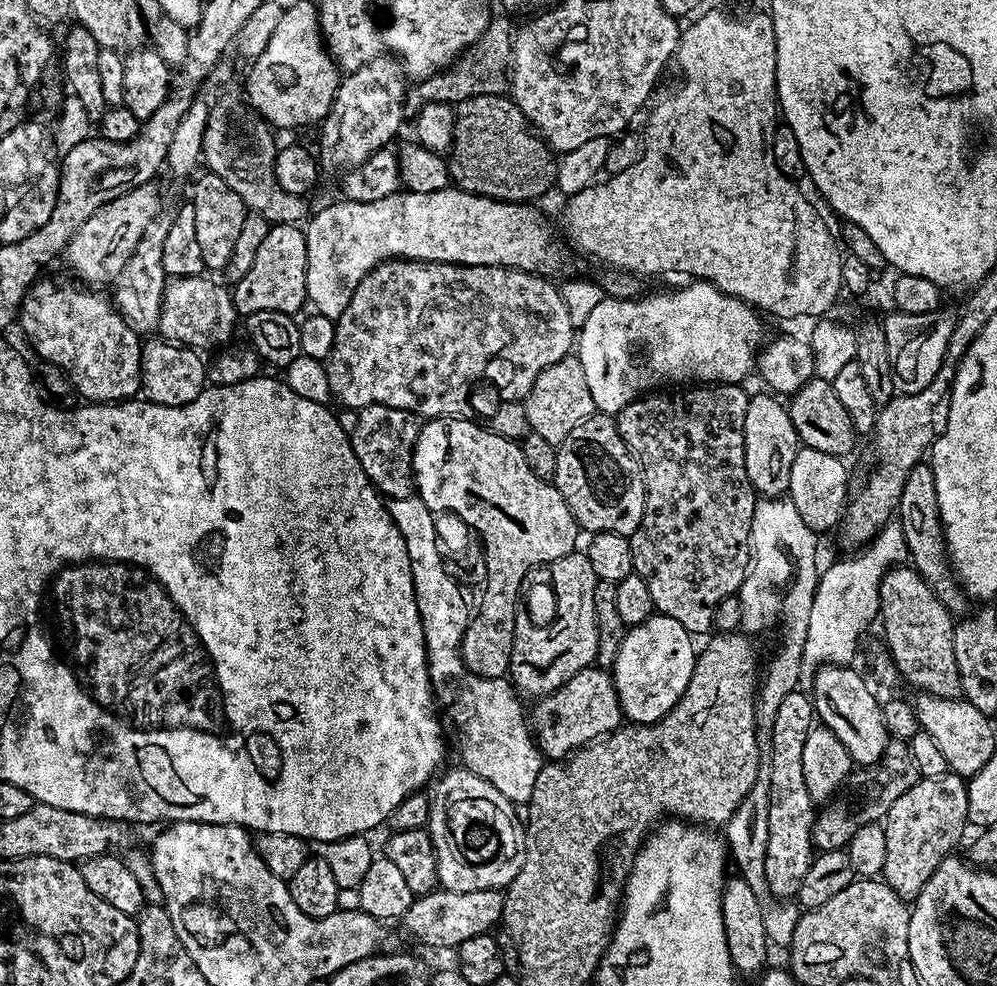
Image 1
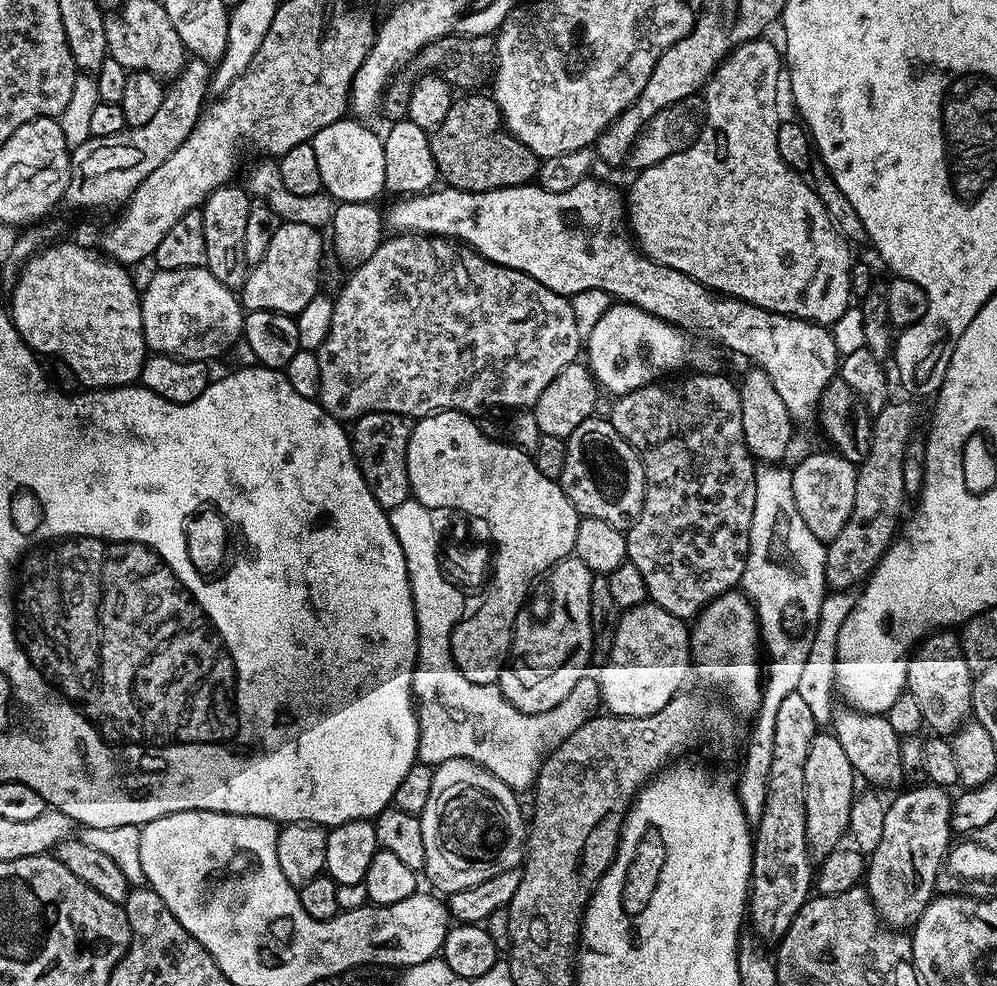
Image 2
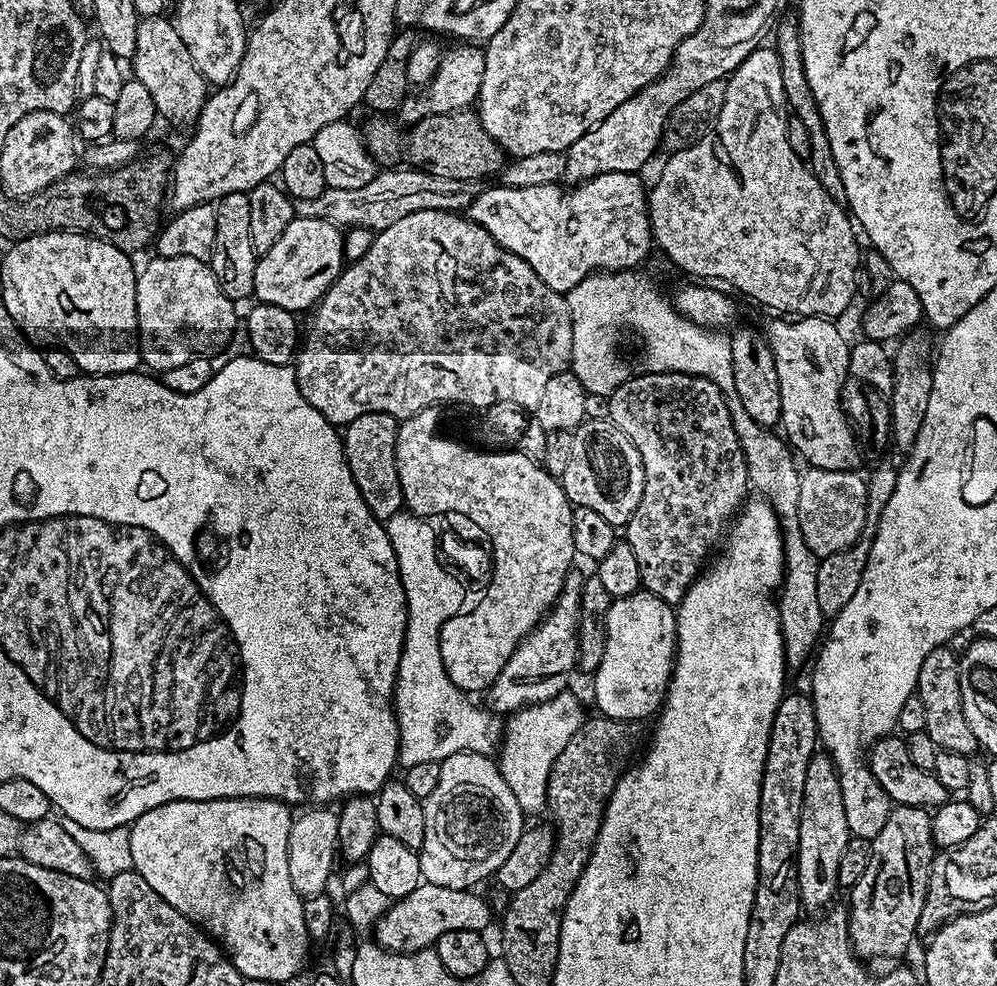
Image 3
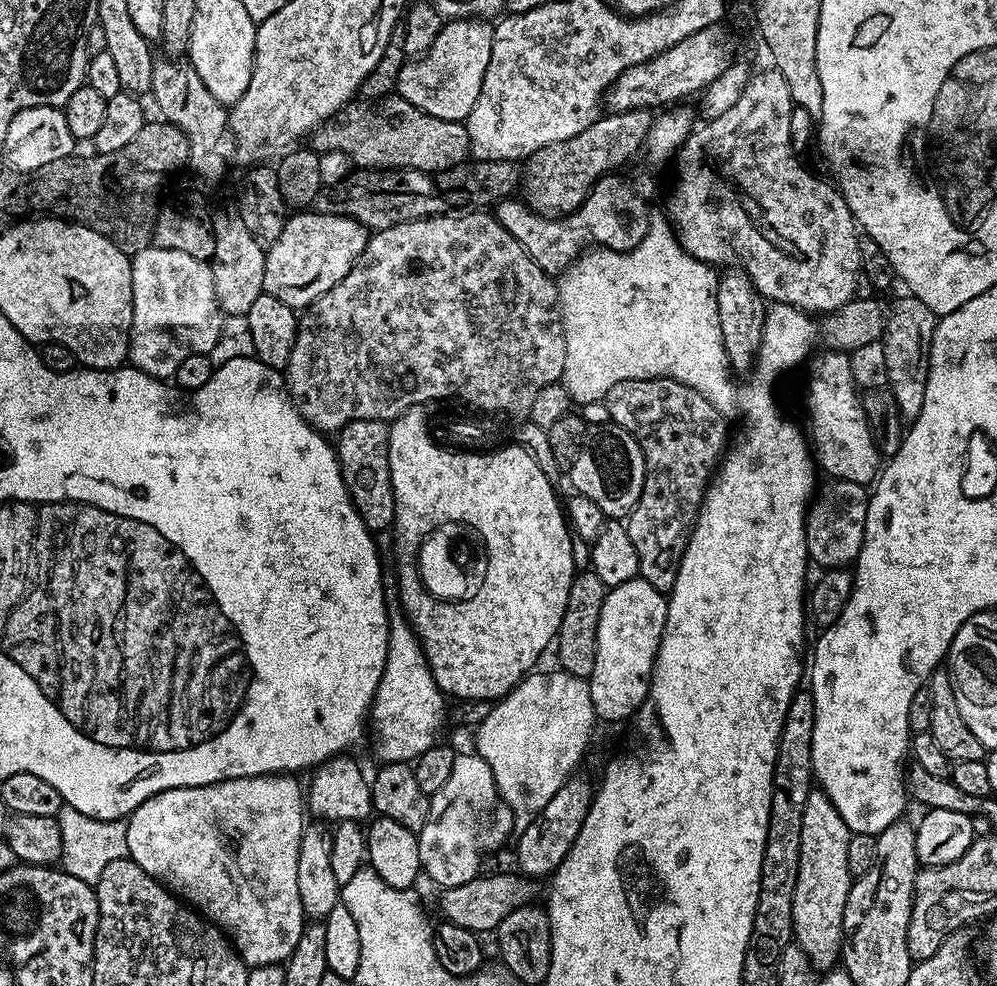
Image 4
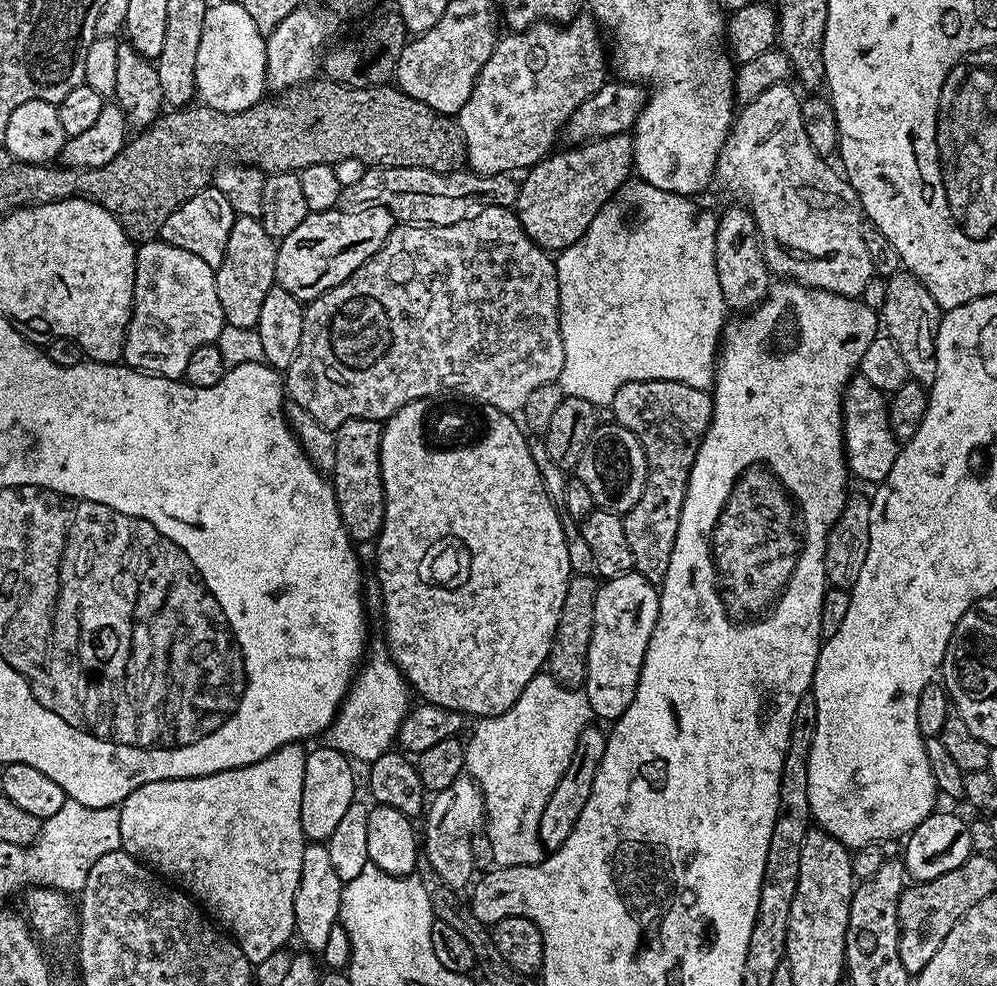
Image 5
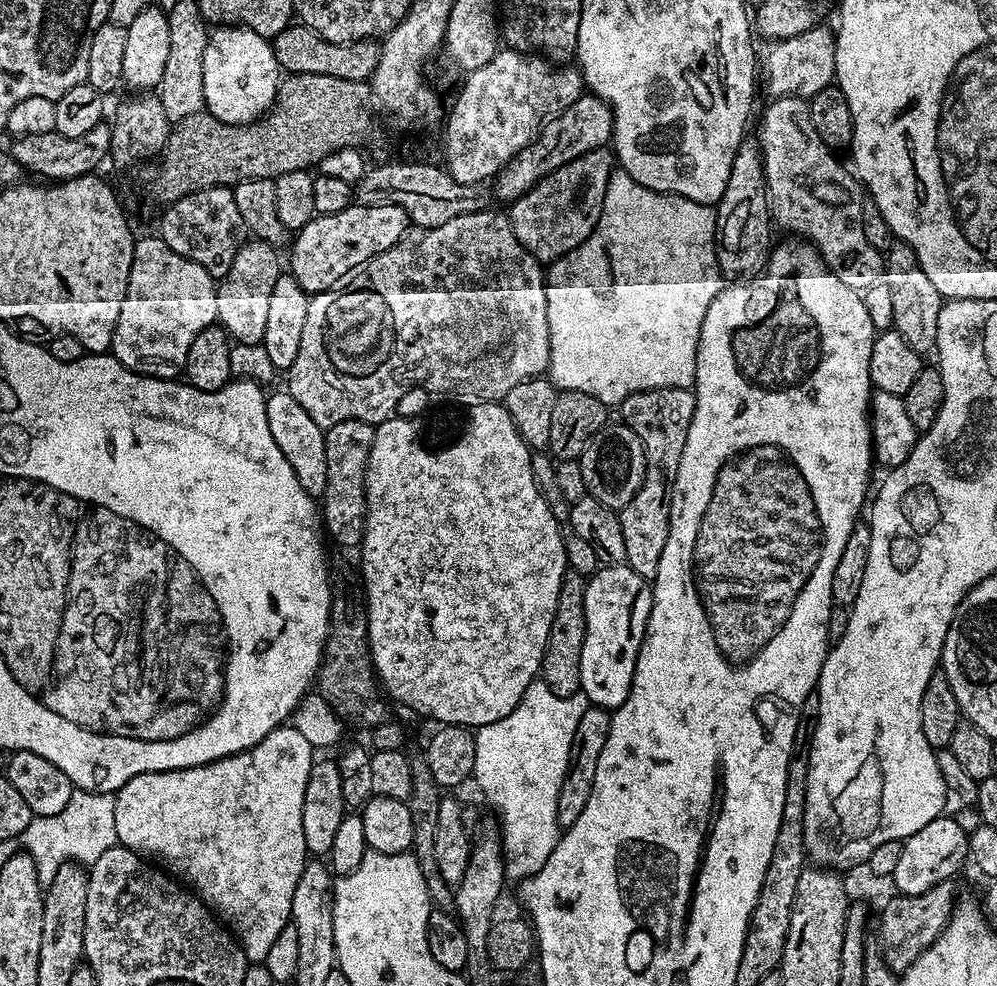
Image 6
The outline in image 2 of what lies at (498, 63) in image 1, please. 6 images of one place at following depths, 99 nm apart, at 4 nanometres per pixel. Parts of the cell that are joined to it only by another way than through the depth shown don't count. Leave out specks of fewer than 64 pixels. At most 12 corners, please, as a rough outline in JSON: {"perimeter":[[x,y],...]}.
{"perimeter":[[443,36],[389,80],[382,116],[407,117],[410,90],[435,74],[453,89],[493,79],[492,36]]}

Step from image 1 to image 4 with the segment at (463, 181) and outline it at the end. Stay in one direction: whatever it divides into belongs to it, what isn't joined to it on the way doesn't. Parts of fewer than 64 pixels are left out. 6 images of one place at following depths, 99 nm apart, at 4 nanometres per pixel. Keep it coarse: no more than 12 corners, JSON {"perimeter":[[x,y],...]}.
{"perimeter":[[393,94],[353,99],[311,147],[368,170],[451,172],[468,129]]}

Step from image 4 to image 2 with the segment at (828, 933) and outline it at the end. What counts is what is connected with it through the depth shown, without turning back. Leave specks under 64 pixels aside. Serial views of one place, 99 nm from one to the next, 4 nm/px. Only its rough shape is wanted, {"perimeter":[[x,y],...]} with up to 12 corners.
{"perimeter":[[831,731],[806,754],[808,851],[848,836],[858,777]]}

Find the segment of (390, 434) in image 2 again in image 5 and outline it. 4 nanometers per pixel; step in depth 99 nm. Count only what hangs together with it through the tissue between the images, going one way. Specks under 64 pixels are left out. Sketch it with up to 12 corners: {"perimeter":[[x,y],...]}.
{"perimeter":[[384,426],[335,429],[330,483],[349,540],[384,521]]}

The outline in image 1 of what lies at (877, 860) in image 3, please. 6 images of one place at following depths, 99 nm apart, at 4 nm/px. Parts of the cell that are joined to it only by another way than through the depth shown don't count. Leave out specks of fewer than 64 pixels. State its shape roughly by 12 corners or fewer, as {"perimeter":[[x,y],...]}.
{"perimeter":[[965,777],[917,780],[882,821],[882,879],[915,901],[969,827]]}

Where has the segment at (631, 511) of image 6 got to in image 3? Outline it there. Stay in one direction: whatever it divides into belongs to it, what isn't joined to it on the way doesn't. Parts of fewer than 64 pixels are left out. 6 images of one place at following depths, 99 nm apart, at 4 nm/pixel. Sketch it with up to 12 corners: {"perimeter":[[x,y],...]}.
{"perimeter":[[645,371],[606,400],[644,467],[626,525],[676,606],[750,492],[728,402]]}

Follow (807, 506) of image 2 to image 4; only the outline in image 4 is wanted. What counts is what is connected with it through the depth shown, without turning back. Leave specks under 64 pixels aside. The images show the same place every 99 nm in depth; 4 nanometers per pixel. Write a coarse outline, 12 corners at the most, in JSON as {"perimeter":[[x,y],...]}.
{"perimeter":[[832,480],[805,519],[817,569],[855,565],[869,489]]}

